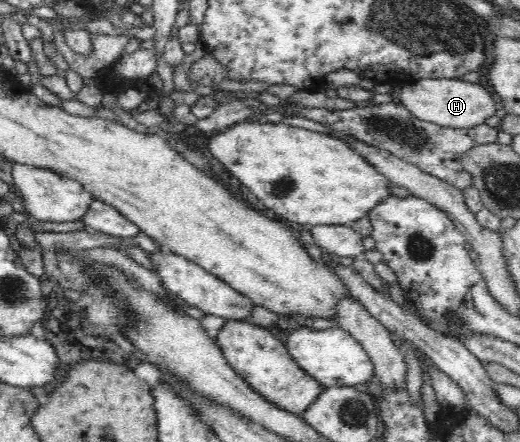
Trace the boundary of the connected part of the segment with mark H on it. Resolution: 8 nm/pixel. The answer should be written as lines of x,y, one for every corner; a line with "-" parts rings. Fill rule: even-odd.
423,79
413,83
402,84
402,88
397,92
402,105
413,113
417,118
427,122
433,122
439,126
451,128
471,128
478,124
485,123
485,119
495,114
495,100
491,93
481,84
471,84
459,79

